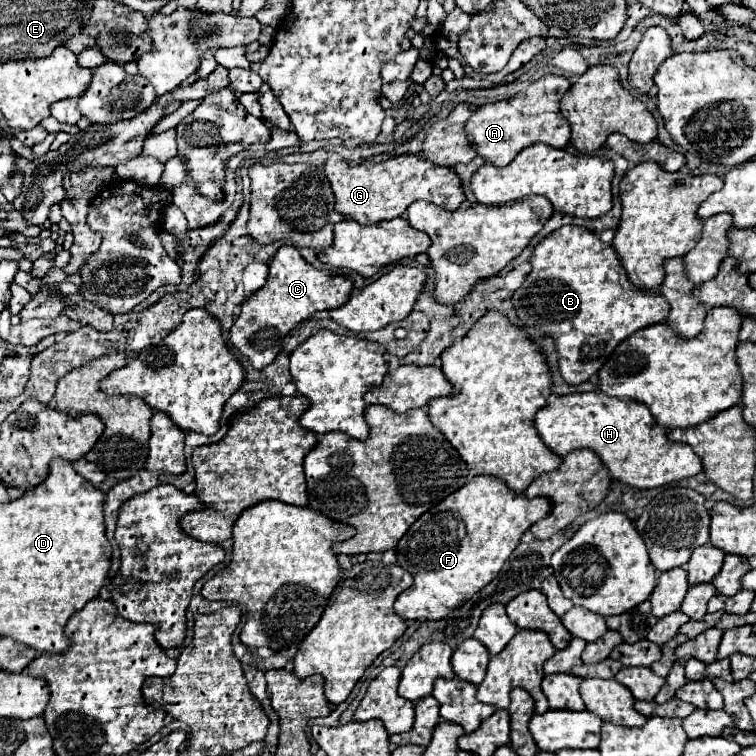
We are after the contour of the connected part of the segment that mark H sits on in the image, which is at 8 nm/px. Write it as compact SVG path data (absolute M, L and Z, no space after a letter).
M601 391L555 397L537 411L535 429L557 455L565 457L575 449L591 449L601 457L613 479L639 489L653 489L703 471L701 457L689 445L669 441L667 429L659 427L647 405L635 399L609 397Z

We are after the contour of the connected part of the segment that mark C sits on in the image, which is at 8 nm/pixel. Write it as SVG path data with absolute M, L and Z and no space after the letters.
M283 245L269 263L269 279L265 287L243 303L241 315L231 329L231 343L251 359L255 369L263 369L283 351L283 339L293 327L309 319L315 311L335 309L337 305L347 303L351 291L353 279L319 271L301 257L297 247Z

